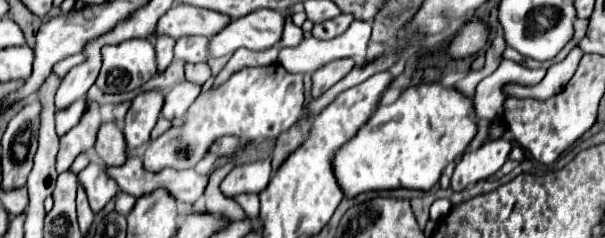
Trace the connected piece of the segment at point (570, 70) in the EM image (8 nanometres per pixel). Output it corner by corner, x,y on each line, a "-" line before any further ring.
576,47
568,53
568,57
564,61
560,61
548,69
548,73
540,81
540,85
526,87
510,84
504,86
504,92
508,97
548,99
550,95
558,93
570,81
582,55
584,55
584,51
580,51
580,47

